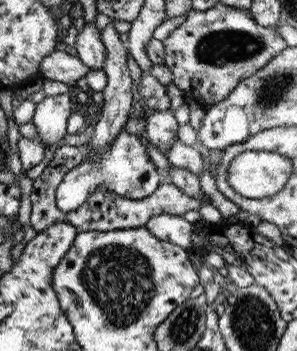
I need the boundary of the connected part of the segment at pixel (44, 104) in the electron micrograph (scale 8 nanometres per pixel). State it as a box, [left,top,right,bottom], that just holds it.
[32,95,69,146]

